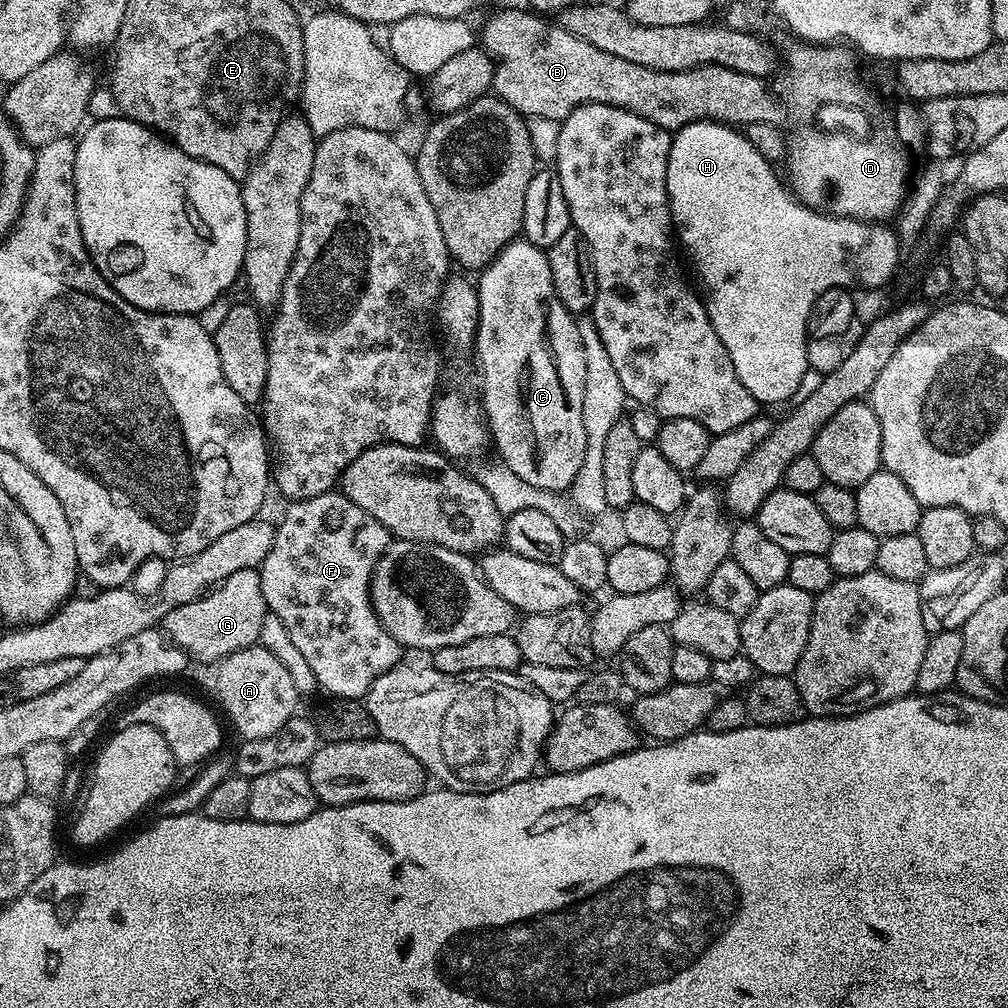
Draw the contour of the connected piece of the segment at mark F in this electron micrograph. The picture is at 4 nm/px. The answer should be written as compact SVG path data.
M339 490L318 494L314 498L298 500L289 503L287 507L288 509L285 510L280 524L275 525L274 546L270 550L270 554L266 554L263 564L258 569L262 578L264 607L271 615L282 621L282 626L286 626L291 641L294 642L299 653L306 658L307 665L313 670L314 678L317 679L319 687L321 689L325 688L329 692L327 694L329 697L359 701L361 698L367 697L370 686L378 677L401 663L400 652L402 653L402 645L384 629L382 622L376 617L376 611L372 609L372 571L376 569L376 563L379 562L380 555L388 548L390 534L386 530L386 526L382 526L382 522L378 522L378 518L366 514L366 510L362 510L362 506L354 506L354 502L350 502L350 498L346 498L343 492Z

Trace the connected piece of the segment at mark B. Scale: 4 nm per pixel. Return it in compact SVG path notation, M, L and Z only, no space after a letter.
M504 8L494 13L484 24L482 47L496 63L495 95L525 118L537 116L561 121L583 104L605 104L638 114L673 134L682 126L699 120L718 120L733 126L747 126L754 122L783 125L784 108L761 77L713 64L699 64L697 68L681 72L656 72L652 68L626 62L626 58L606 54L606 50L590 46L590 42L570 34L559 23L547 24L543 15L521 8Z

